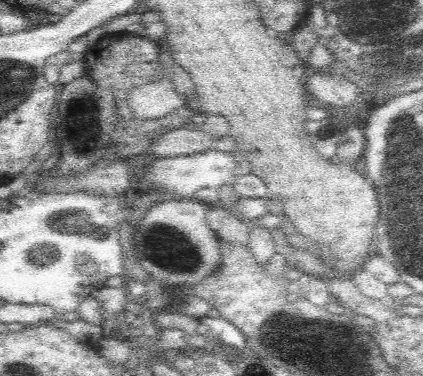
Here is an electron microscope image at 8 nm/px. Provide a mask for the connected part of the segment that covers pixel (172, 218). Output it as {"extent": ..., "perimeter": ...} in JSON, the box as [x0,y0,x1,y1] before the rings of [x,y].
{"extent":[133,201,221,288],"perimeter":[[[163,201],[149,209],[134,233],[133,257],[142,269],[158,279],[166,288],[198,284],[214,273],[221,262],[219,239],[207,223],[205,203],[198,201]]]}

